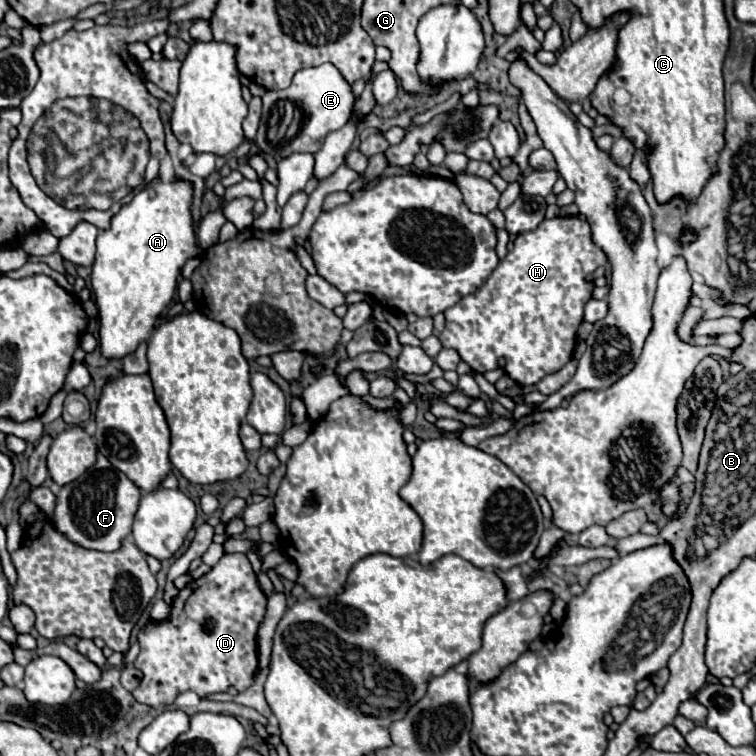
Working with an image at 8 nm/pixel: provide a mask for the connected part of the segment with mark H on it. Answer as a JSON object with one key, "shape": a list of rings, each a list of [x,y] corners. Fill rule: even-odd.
{"shape":[[[579,216],[545,218],[537,230],[519,234],[507,252],[505,260],[497,264],[491,276],[473,292],[461,298],[455,306],[445,310],[445,330],[439,334],[443,348],[459,352],[475,372],[497,368],[497,360],[505,358],[505,372],[521,386],[537,384],[543,376],[563,368],[577,344],[577,326],[583,322],[583,308],[591,300],[593,284],[585,280],[595,268],[607,264],[605,254],[589,242],[589,224]]]}

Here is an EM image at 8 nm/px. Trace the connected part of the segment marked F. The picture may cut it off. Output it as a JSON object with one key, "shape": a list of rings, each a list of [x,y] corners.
{"shape":[[[99,456],[93,468],[89,468],[83,476],[65,484],[59,490],[51,520],[55,528],[77,546],[97,552],[115,552],[131,534],[131,524],[139,506],[139,498],[141,490],[135,486],[135,482],[113,468],[105,456]]]}

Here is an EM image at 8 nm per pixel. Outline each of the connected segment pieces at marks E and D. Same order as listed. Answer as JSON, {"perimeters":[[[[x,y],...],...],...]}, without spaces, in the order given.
{"perimeters":[[[[333,64],[297,70],[285,90],[271,90],[263,94],[263,116],[255,142],[263,154],[279,154],[279,158],[293,152],[315,154],[329,132],[345,126],[351,116],[353,102],[355,96],[351,84]]],[[[225,552],[221,560],[211,568],[209,574],[201,576],[199,580],[191,580],[171,604],[171,616],[167,620],[149,620],[137,634],[139,642],[139,656],[135,658],[135,666],[143,672],[141,686],[133,690],[133,698],[147,706],[171,706],[175,698],[183,692],[195,692],[199,698],[205,698],[215,692],[227,692],[231,686],[237,692],[247,690],[255,682],[255,670],[259,666],[257,660],[257,624],[253,620],[253,610],[247,596],[263,594],[253,566],[245,554],[229,554]]]]}

